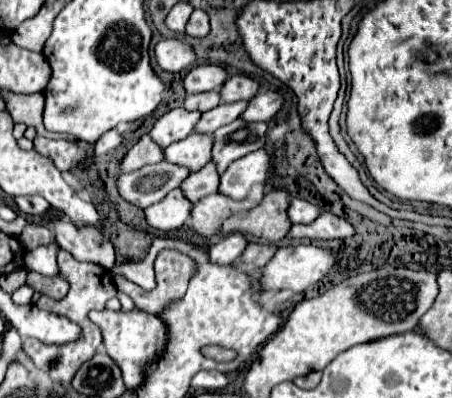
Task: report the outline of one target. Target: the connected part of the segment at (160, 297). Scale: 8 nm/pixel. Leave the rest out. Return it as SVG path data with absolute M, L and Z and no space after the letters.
M165 249L155 261L155 271L157 287L153 291L143 291L139 285L121 279L119 275L113 277L113 281L115 287L129 295L139 309L159 315L159 311L163 311L171 299L179 299L187 291L187 281L191 279L191 271L195 271L195 263L179 251Z

